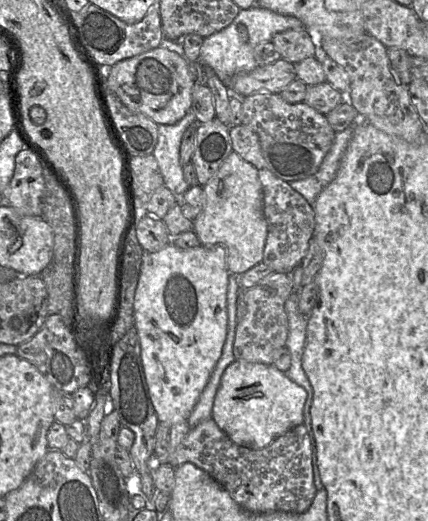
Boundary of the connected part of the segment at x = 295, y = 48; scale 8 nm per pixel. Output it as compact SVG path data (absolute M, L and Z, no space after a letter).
M305 27L277 33L271 42L281 58L293 64L315 56L315 45Z

